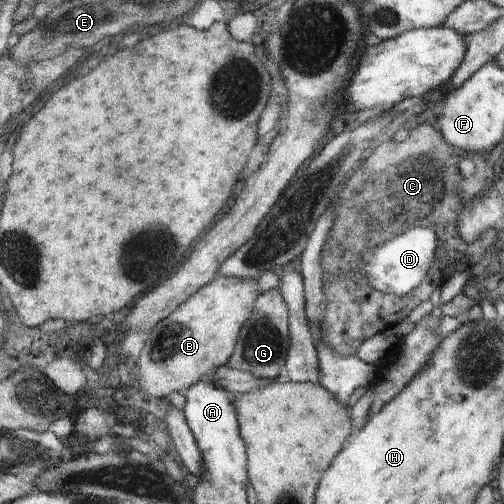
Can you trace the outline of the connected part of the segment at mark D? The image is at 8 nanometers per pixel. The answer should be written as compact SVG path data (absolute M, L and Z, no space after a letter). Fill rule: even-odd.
M414 227L370 250L362 258L362 274L368 284L380 292L404 296L425 278L437 255L437 234L430 227Z

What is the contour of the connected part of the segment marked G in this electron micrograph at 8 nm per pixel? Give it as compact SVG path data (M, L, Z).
M278 289L261 292L253 302L253 309L248 320L240 327L233 353L230 355L226 364L230 368L245 370L263 379L275 380L278 372L284 368L289 349L289 332L289 312L281 292Z

